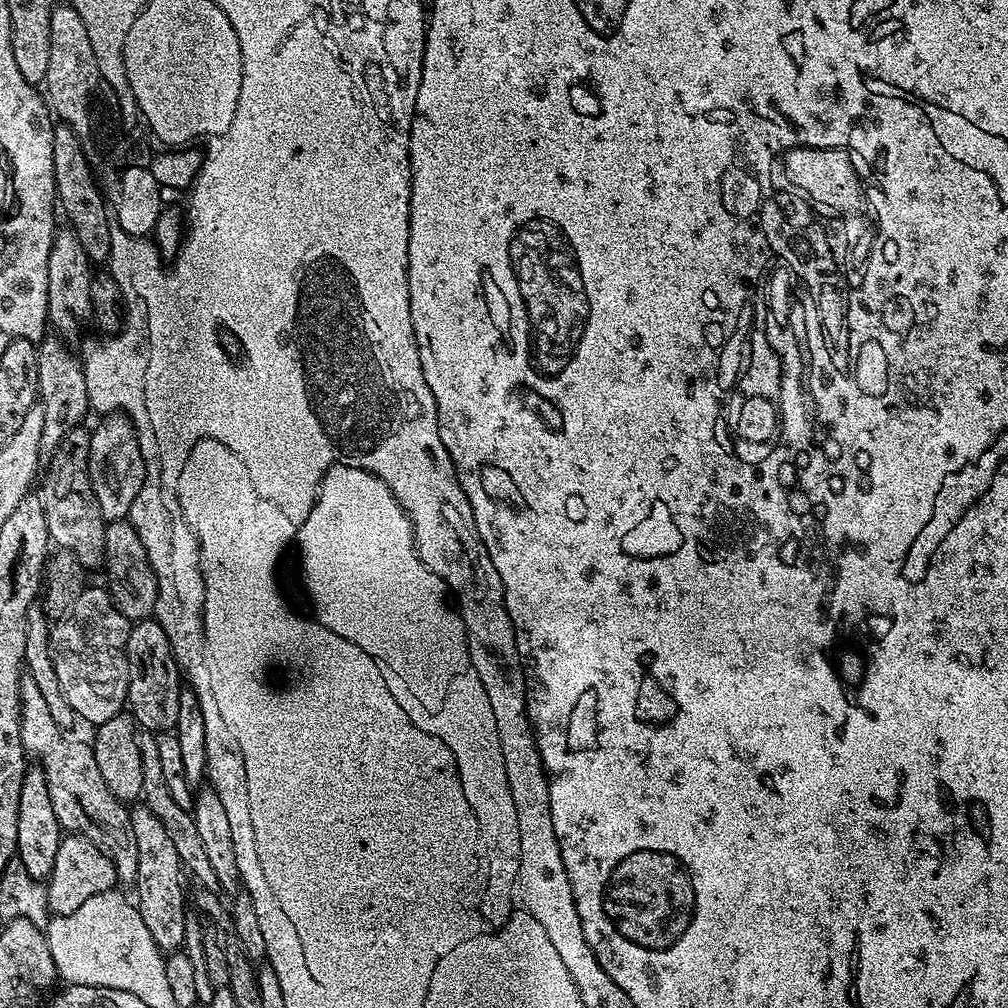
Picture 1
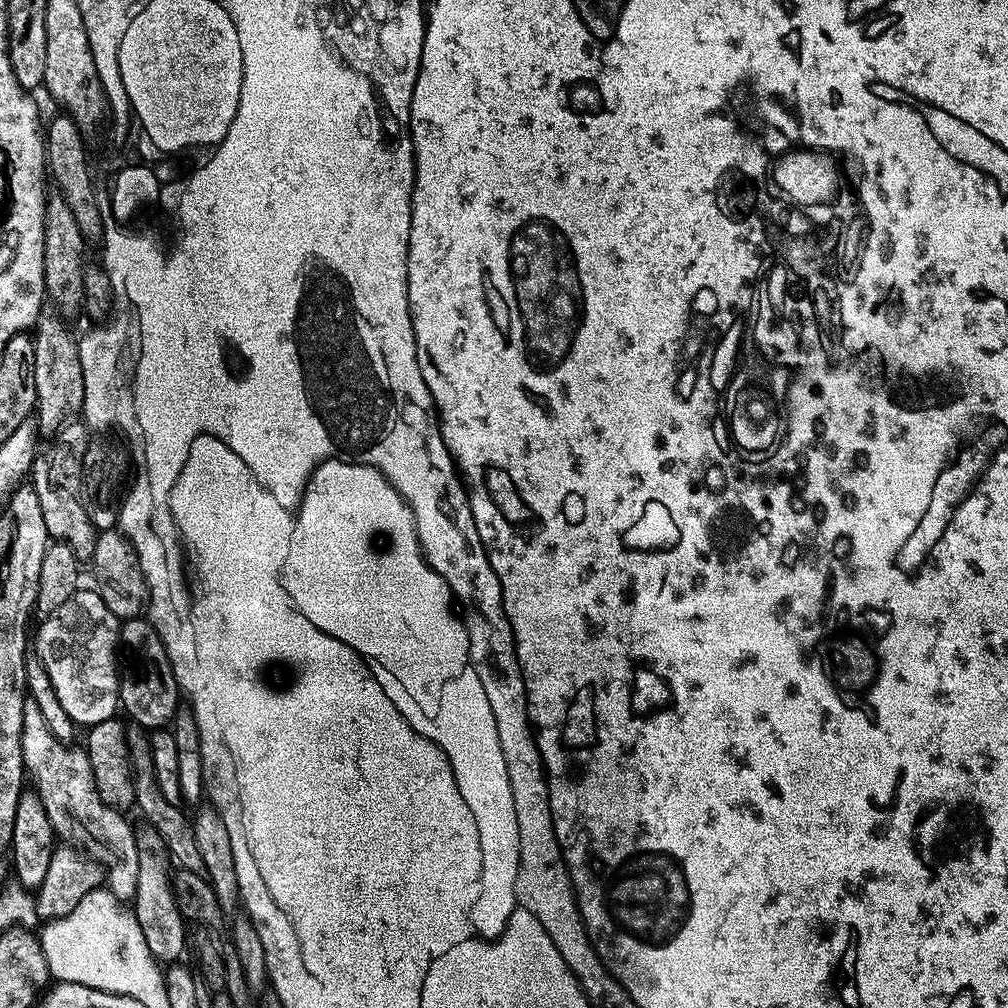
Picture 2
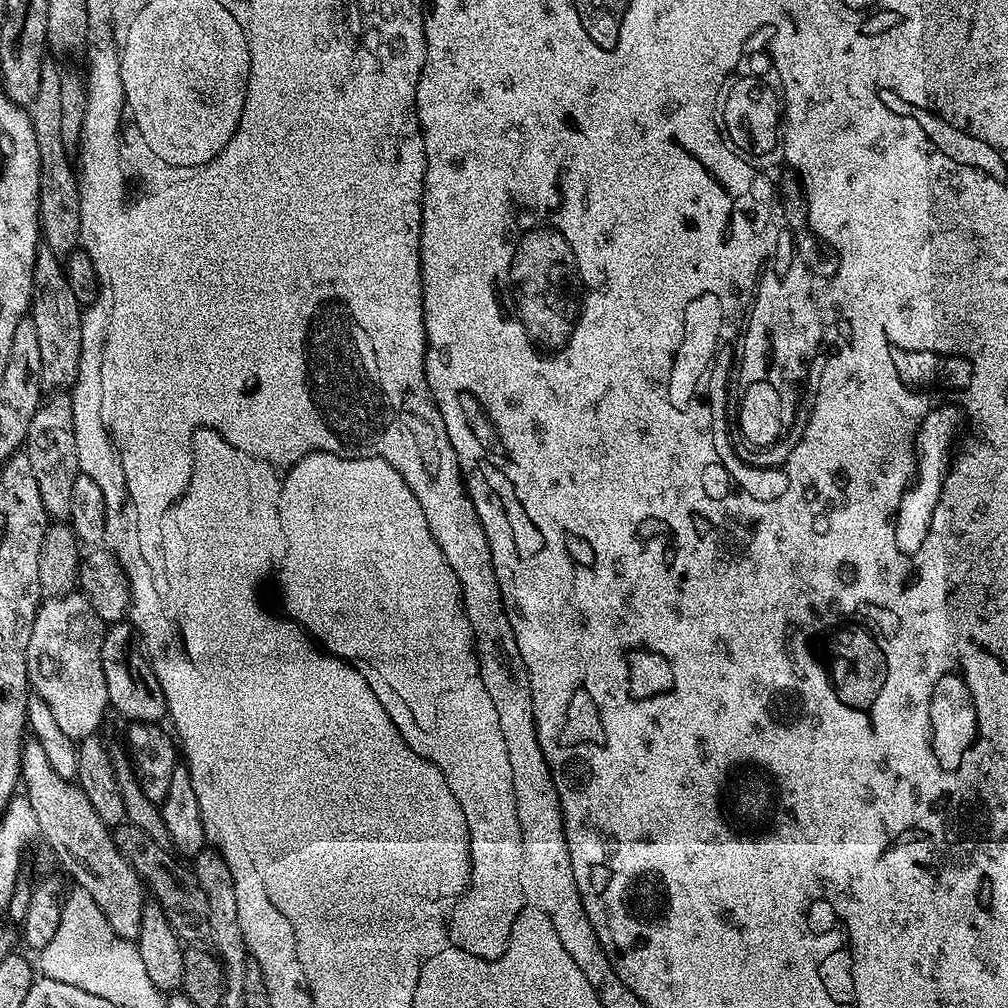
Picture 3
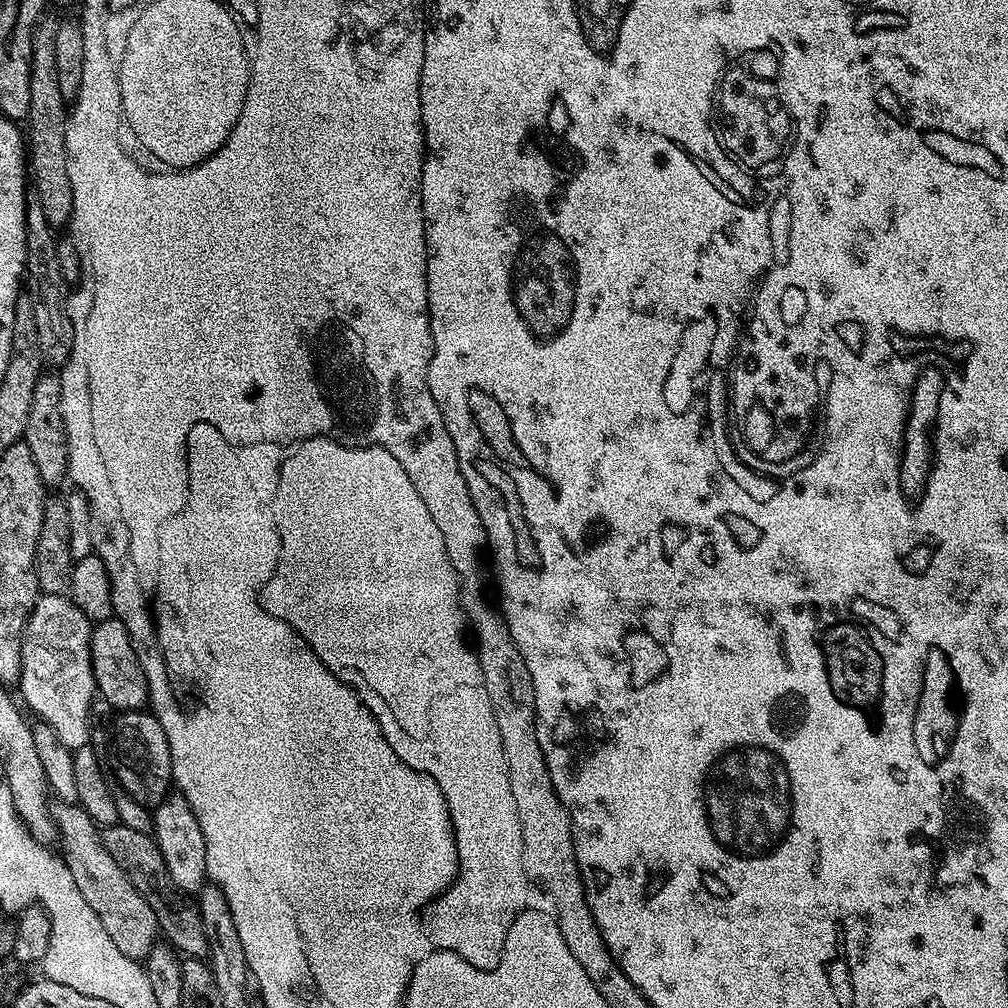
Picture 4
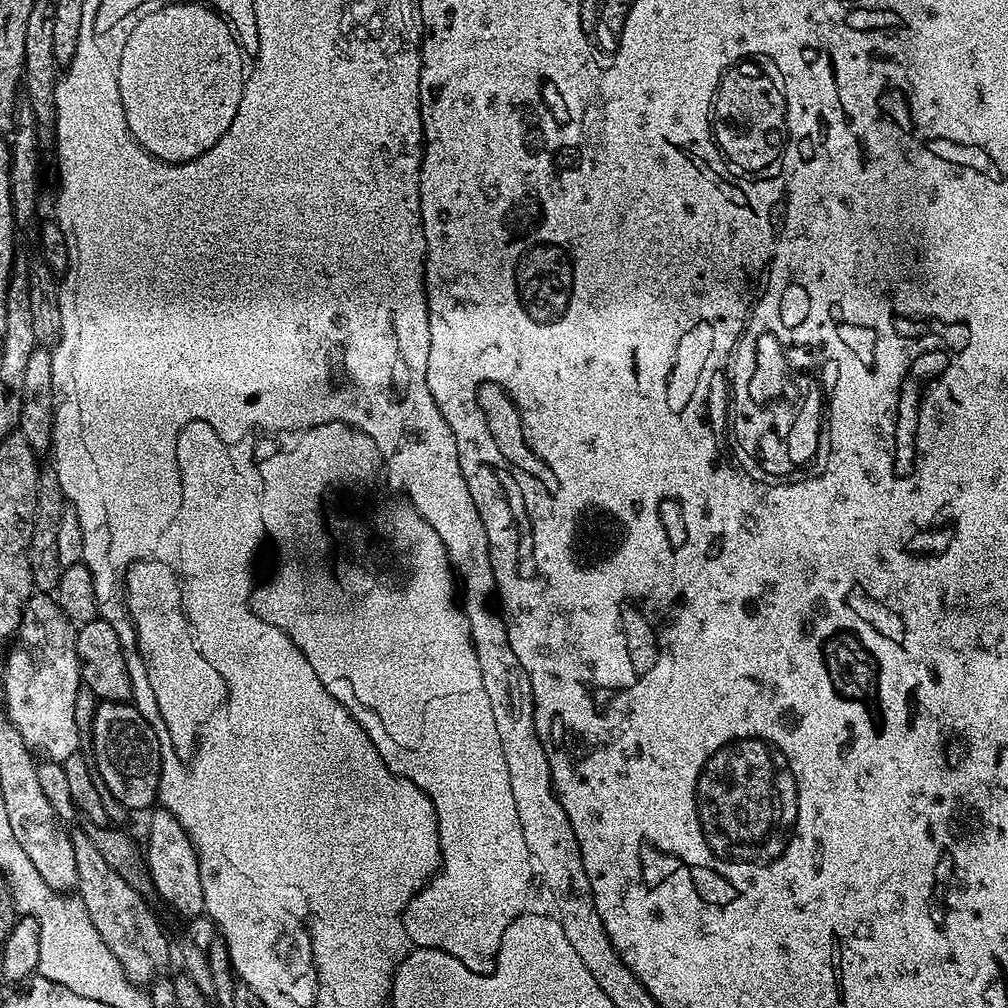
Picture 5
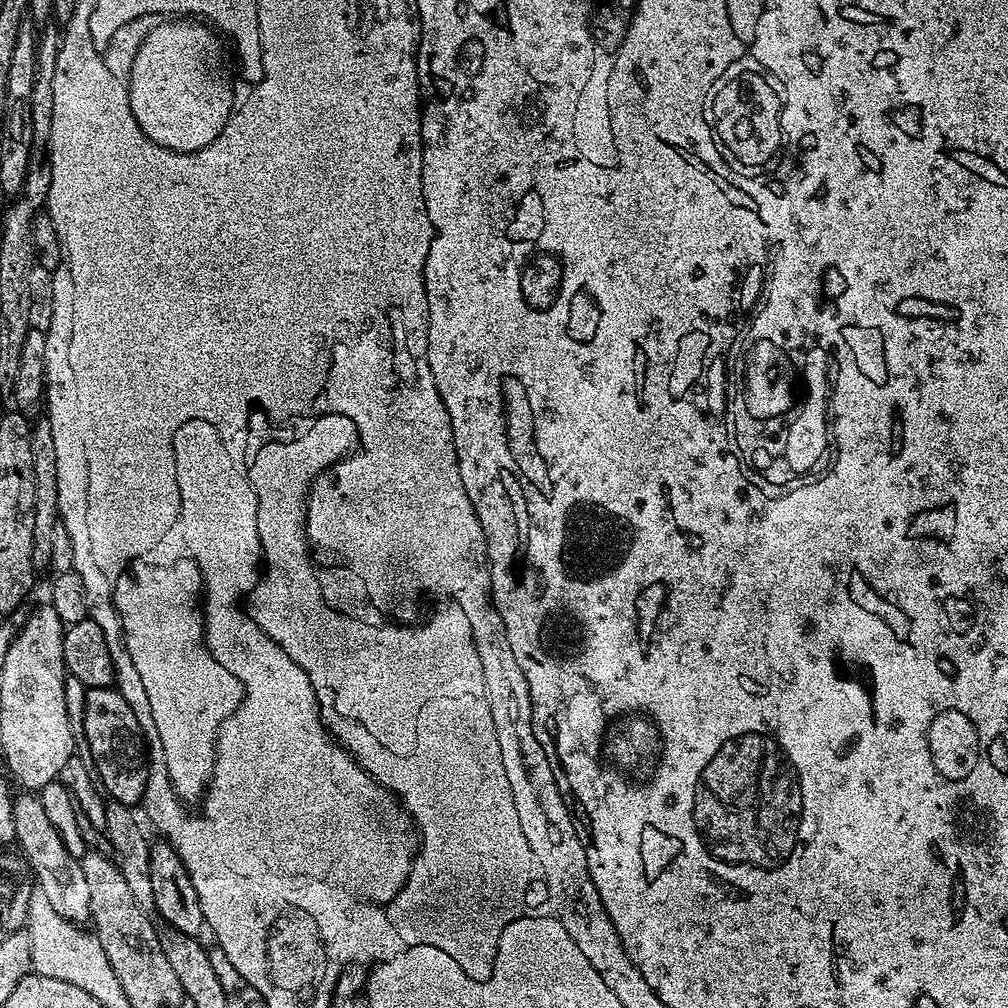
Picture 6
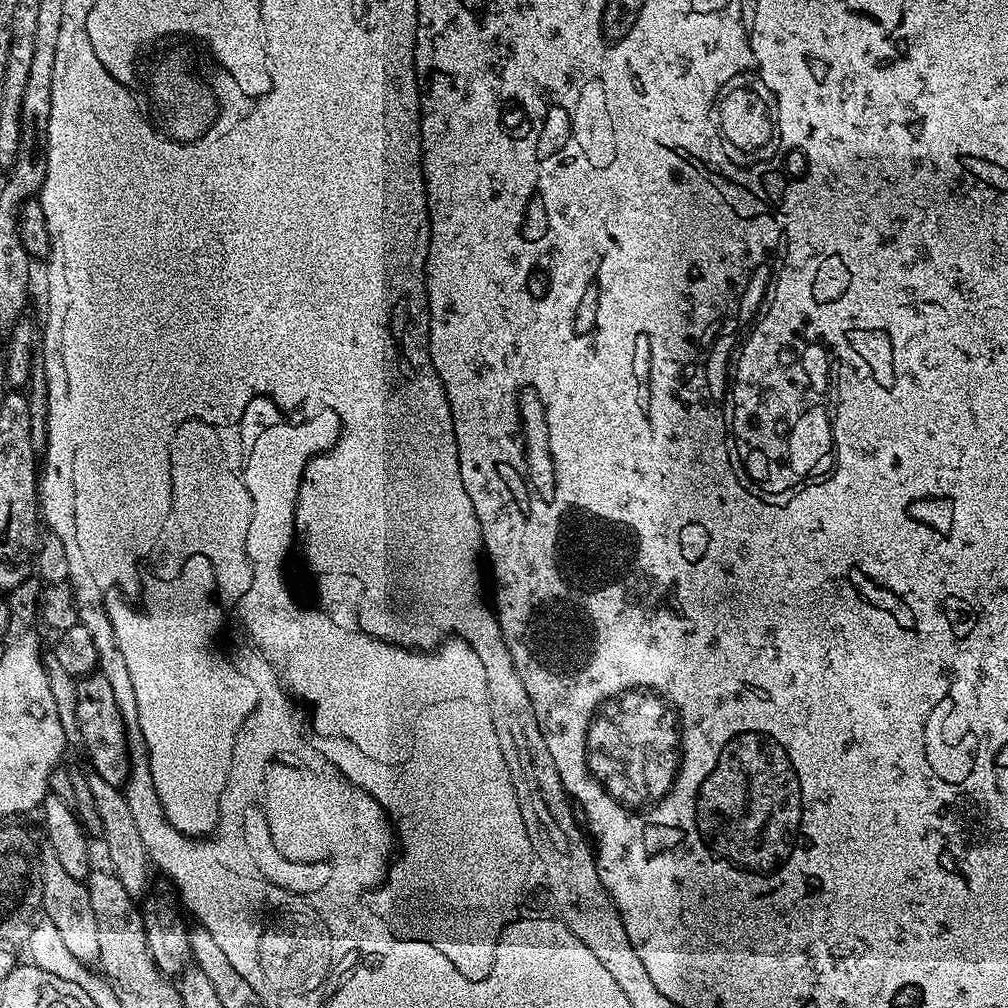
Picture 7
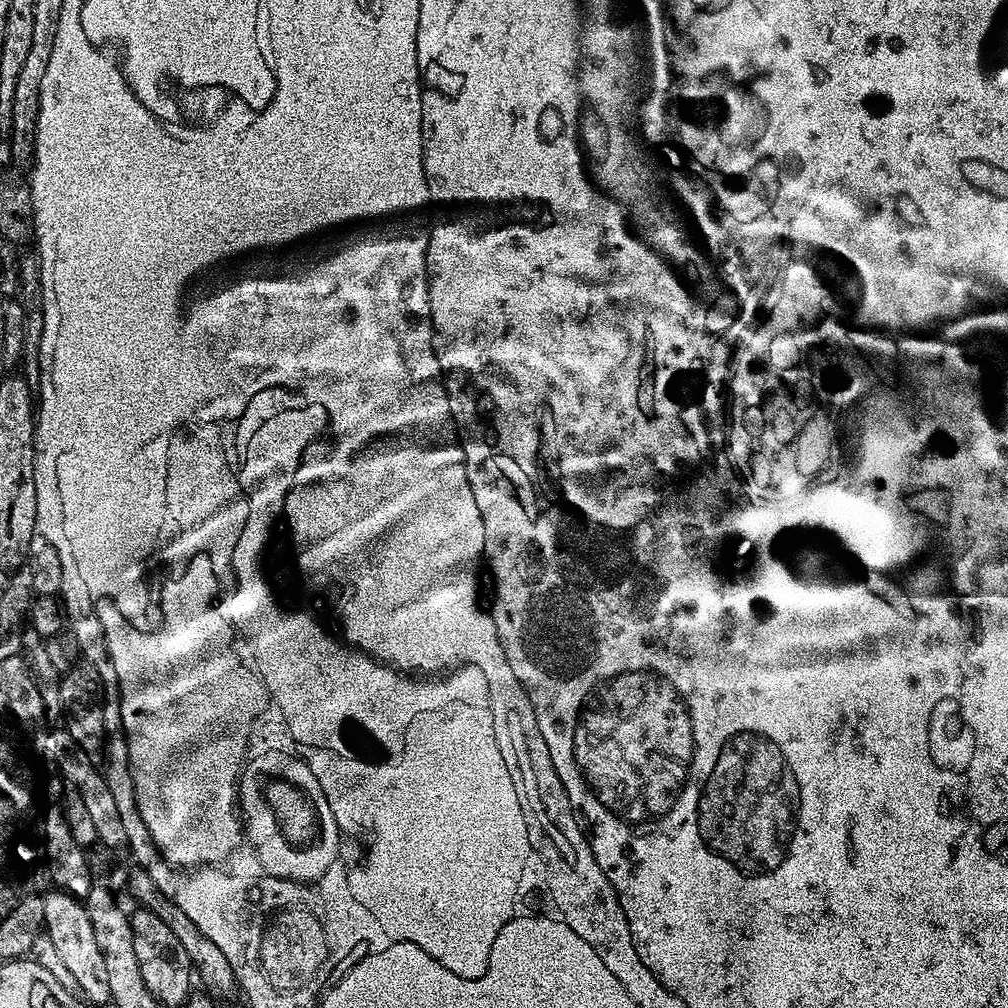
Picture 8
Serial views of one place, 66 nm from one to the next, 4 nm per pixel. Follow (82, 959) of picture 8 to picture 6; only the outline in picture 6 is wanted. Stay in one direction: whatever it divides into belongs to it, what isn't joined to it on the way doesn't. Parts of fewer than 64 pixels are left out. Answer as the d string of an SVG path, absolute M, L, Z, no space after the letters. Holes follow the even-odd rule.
M20 795L12 801L15 843L24 859L28 861L28 867L39 892L46 894L50 906L54 906L54 910L58 910L62 918L77 926L87 925L92 919L90 890L86 883L86 874L82 874L80 860L72 856L70 850L66 850L58 830L54 830L50 818L46 818L46 810L42 810L39 795Z

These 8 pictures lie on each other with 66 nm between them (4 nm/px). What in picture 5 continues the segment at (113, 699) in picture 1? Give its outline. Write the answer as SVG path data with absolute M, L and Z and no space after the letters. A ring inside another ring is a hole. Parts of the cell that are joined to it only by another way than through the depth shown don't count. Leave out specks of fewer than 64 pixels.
M33 594L24 607L20 630L11 645L8 665L4 668L3 707L18 734L22 734L33 753L57 762L63 762L70 758L70 754L80 751L75 699L82 681L76 634L73 621L51 595Z

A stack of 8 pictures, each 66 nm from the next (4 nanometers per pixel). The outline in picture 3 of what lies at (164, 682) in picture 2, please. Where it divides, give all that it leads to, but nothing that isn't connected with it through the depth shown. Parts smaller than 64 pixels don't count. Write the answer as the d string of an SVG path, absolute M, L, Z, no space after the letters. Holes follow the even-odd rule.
M127 619L117 620L105 627L104 641L102 642L102 674L106 674L108 702L113 709L117 708L125 716L125 721L154 724L165 719L168 710L166 698L162 694L158 678L152 667L149 666L147 659L143 655L135 656L132 653L132 640L134 644L134 629Z

